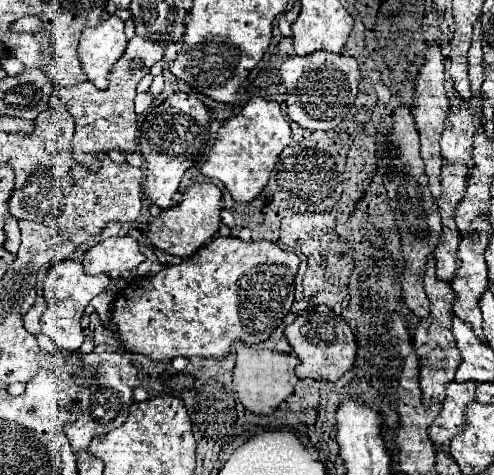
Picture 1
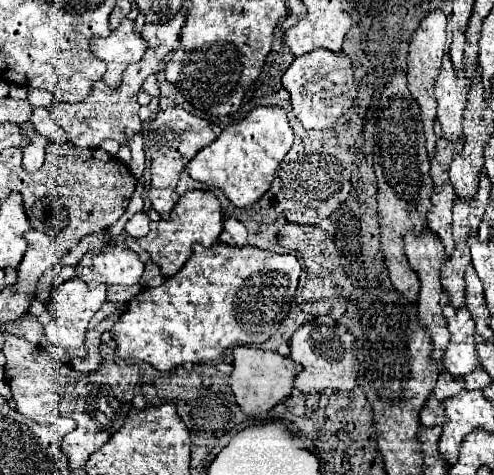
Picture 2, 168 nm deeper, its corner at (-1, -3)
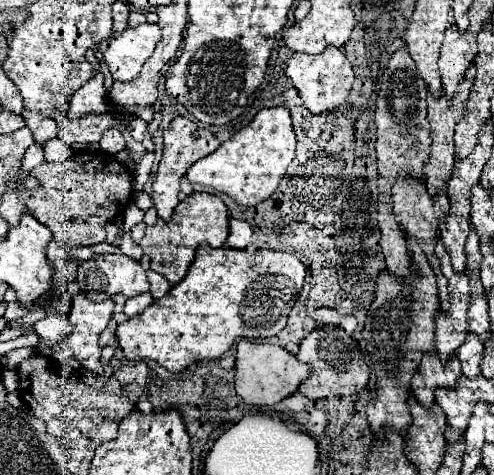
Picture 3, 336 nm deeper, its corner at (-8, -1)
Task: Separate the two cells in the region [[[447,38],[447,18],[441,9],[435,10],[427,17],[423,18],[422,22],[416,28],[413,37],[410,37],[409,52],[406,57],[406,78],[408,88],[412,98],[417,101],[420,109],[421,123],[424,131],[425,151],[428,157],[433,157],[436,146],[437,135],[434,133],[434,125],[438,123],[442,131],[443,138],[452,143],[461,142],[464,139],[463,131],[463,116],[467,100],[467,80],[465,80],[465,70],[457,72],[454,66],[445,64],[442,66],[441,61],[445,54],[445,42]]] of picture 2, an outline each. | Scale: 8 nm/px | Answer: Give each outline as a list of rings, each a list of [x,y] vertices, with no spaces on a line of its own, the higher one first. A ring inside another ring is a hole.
[[[441,9],[435,10],[416,28],[413,37],[410,37],[409,52],[406,57],[406,78],[412,98],[417,101],[420,109],[421,123],[424,131],[425,151],[428,157],[433,157],[437,135],[434,133],[434,125],[437,123],[437,101],[434,88],[438,73],[442,70],[443,56],[445,54],[445,42],[447,38],[447,18]]]
[[[445,64],[438,73],[434,94],[437,101],[437,123],[443,138],[452,143],[464,139],[463,116],[467,100],[465,70],[457,72],[454,66]]]

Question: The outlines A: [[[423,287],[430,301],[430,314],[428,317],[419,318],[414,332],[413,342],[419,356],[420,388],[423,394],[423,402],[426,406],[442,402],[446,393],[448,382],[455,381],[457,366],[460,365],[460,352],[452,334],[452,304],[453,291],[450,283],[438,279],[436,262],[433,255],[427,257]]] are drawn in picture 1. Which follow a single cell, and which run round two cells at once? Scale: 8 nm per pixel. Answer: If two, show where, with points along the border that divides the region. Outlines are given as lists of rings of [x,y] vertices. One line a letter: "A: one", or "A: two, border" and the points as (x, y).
A: one

